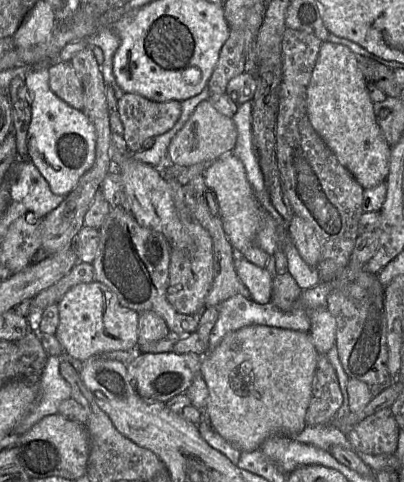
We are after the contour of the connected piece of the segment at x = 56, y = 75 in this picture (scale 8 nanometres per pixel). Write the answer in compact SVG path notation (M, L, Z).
M53 61L47 68L50 89L69 106L84 110L84 91L69 62Z

